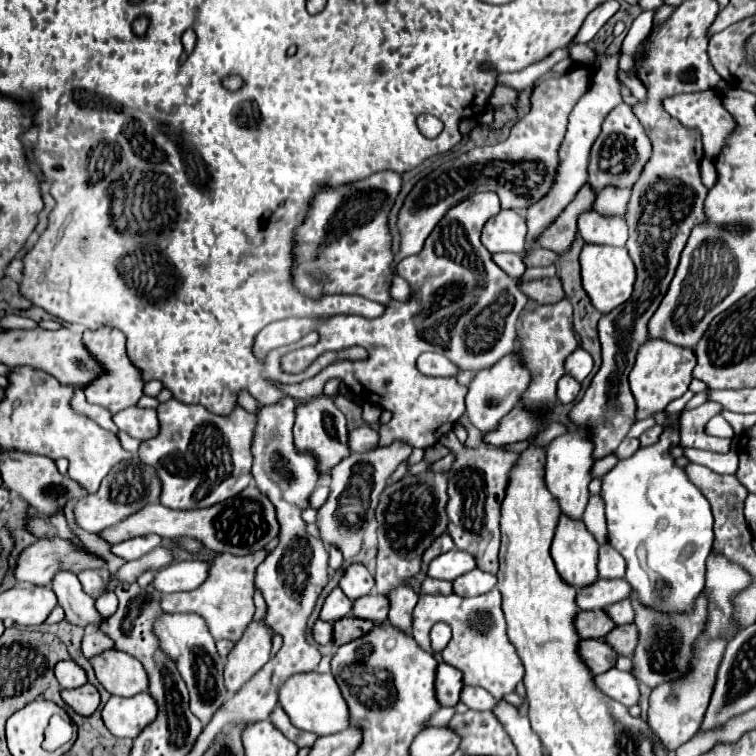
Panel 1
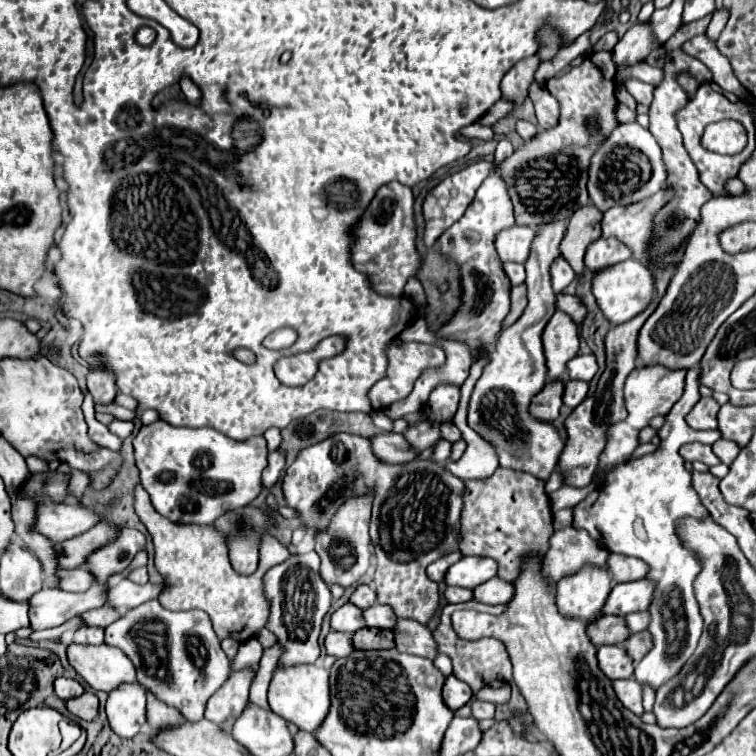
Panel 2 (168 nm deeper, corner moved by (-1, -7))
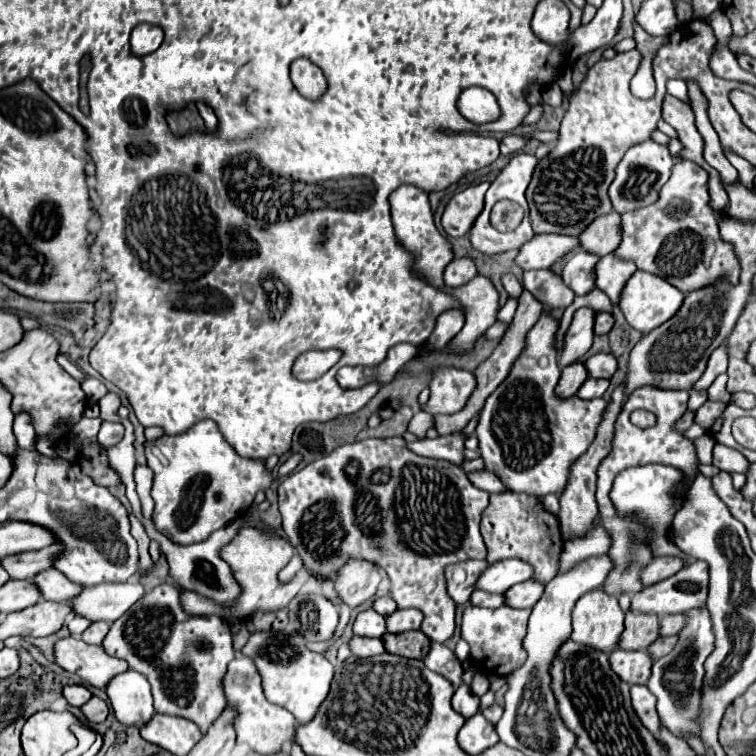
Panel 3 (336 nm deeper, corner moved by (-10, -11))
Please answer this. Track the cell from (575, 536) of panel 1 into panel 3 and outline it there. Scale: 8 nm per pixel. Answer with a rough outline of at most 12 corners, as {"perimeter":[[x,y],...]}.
{"perimeter":[[603,589],[573,607],[571,639],[617,649],[623,617]]}

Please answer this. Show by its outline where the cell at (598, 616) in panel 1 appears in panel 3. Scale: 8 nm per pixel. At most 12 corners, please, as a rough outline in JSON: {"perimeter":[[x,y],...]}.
{"perimeter":[[625,613],[619,647],[647,649],[659,637],[659,617]]}

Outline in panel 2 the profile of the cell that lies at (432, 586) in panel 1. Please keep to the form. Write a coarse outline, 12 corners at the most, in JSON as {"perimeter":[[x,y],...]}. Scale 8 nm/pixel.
{"perimeter":[[446,587],[450,603],[462,603],[474,599],[470,589]]}

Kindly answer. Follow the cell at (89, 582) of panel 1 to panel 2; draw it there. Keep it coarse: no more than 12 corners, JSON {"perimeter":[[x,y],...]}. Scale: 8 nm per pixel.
{"perimeter":[[84,567],[58,569],[58,589],[88,591],[94,581]]}

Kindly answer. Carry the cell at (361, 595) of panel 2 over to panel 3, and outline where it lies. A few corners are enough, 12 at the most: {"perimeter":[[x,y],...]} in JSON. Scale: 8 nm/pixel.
{"perimeter":[[389,595],[373,601],[373,609],[389,615],[397,605]]}

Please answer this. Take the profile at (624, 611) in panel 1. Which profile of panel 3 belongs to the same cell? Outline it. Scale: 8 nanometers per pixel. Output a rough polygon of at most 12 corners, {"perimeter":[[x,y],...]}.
{"perimeter":[[683,615],[659,619],[659,635],[677,635],[683,627]]}

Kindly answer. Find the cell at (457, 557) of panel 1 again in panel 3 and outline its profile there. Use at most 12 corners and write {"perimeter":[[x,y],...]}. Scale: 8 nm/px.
{"perimeter":[[521,559],[487,565],[477,587],[505,593],[531,579],[533,569]]}

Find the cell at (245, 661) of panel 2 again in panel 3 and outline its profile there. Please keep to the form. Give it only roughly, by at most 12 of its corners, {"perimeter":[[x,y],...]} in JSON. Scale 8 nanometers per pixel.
{"perimeter":[[245,655],[223,679],[237,743],[275,755],[293,743],[297,721],[265,699]]}

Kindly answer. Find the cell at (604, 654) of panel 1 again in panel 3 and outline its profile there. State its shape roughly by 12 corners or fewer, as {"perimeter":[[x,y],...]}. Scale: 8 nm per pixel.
{"perimeter":[[615,649],[611,669],[629,685],[647,683],[647,651]]}

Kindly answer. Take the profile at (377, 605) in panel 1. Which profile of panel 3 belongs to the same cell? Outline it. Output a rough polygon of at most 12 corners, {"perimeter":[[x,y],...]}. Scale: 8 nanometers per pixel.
{"perimeter":[[397,609],[387,615],[387,633],[419,629],[419,609]]}

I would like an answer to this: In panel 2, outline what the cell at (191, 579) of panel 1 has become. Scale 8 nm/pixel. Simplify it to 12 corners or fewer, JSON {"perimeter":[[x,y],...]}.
{"perimeter":[[162,583],[108,585],[106,605],[132,609],[156,599]]}

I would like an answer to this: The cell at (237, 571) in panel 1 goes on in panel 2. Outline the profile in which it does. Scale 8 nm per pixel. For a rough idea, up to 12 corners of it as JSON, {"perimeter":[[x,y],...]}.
{"perimeter":[[134,487],[170,611],[208,613],[218,639],[266,625],[264,575],[290,559],[260,537],[258,571],[232,569],[218,527],[182,527]]}

